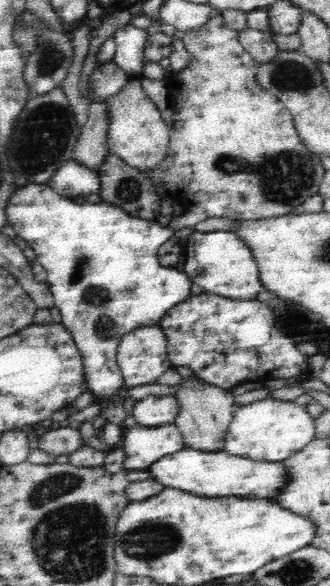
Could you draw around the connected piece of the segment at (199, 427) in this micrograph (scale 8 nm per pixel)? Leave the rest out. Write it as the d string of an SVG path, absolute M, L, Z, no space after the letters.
M197 375L183 376L172 386L170 394L176 402L174 424L177 426L186 448L197 450L221 450L225 434L234 415L235 397L230 389L215 386Z

